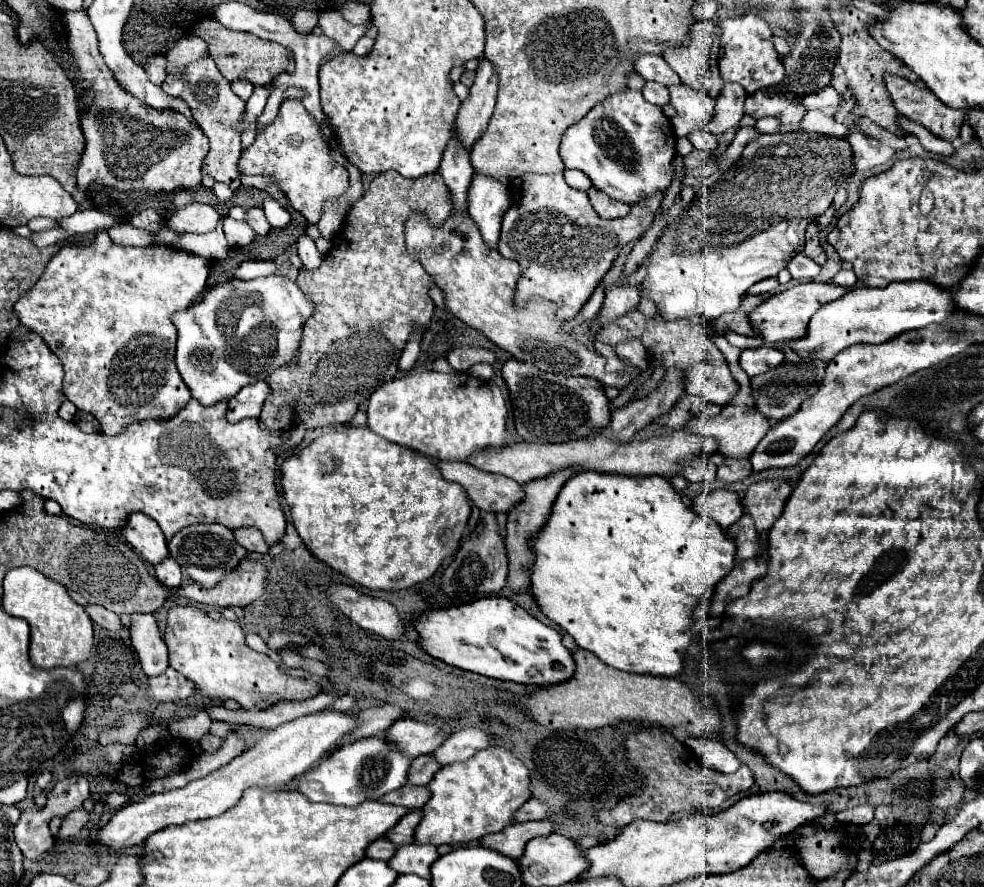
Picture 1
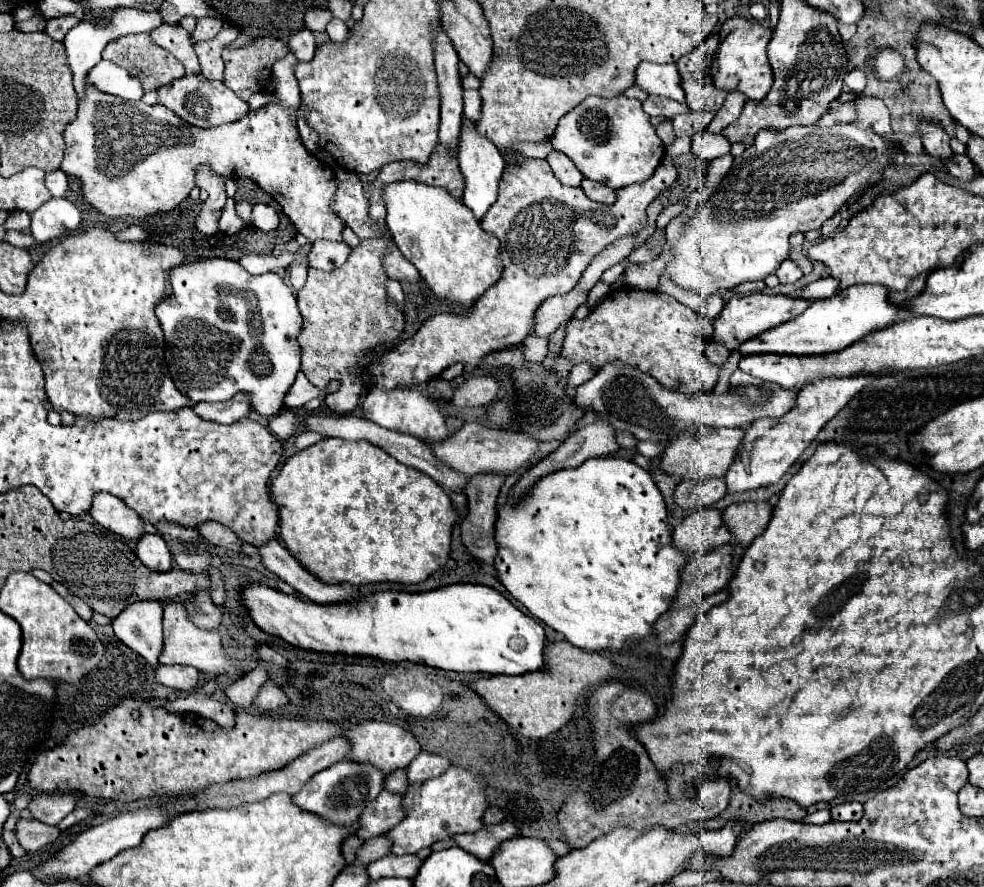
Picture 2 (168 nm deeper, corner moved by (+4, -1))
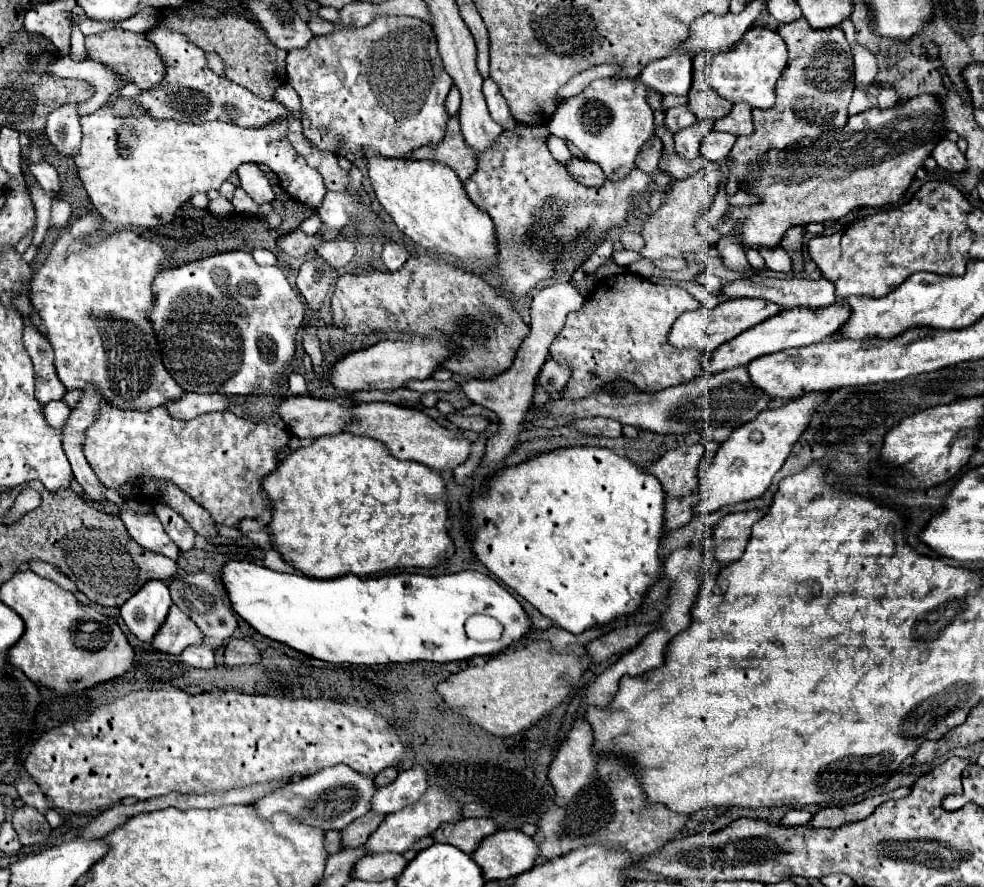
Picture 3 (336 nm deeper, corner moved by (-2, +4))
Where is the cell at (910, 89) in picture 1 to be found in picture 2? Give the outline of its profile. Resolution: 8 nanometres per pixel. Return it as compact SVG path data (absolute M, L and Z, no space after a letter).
M918 125L924 151L936 159L950 159L954 153L950 149L950 135L934 125Z

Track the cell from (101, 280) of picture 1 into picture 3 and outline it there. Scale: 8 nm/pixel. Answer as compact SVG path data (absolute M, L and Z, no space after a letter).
M96 216L78 218L68 232L56 240L42 268L34 270L32 306L40 314L46 338L52 344L58 380L66 390L84 390L92 384L98 388L102 398L116 408L146 412L148 408L166 406L184 396L184 390L172 380L162 364L156 332L148 320L148 312L154 304L152 280L162 270L166 250L158 242L146 240L128 228L102 236L100 226L102 222Z

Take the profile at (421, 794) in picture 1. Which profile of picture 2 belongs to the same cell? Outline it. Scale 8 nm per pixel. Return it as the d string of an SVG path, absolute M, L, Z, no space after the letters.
M382 789L376 801L366 805L366 809L362 811L356 837L360 837L362 841L378 837L380 833L386 833L390 827L398 825L398 821L402 819L404 819L402 797L398 793Z

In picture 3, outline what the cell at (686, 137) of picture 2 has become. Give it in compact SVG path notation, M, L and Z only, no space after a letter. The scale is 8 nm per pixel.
M700 120L700 122L676 132L676 136L674 136L676 152L690 160L696 158L700 154L700 142L712 130L712 126L714 126L714 120Z

